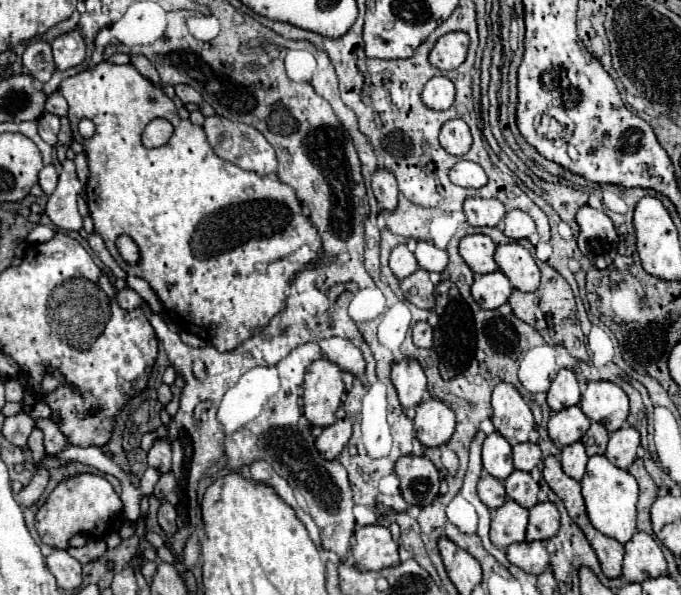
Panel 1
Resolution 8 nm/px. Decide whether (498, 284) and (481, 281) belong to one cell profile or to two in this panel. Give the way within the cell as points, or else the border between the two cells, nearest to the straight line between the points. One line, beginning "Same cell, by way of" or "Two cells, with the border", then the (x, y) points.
Same cell, by way of (490, 281)

